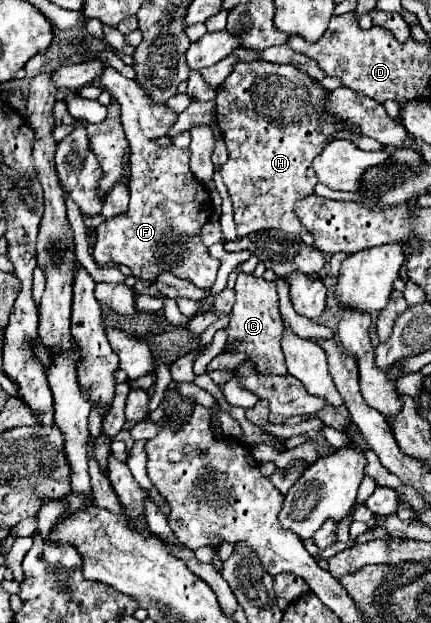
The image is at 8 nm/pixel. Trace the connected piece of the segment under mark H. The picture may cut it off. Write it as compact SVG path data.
M267 61L235 65L233 73L217 89L215 119L229 151L229 159L221 167L221 177L233 201L233 213L239 237L261 229L281 229L301 237L307 245L313 245L313 235L299 223L293 211L295 203L299 199L305 199L307 195L313 195L315 193L313 189L319 183L311 163L325 149L325 145L331 143L333 133L353 131L361 135L359 127L347 127L345 121L337 121L337 117L327 111L325 107L327 97L329 91L323 89L305 71L299 71L293 65L275 65Z

